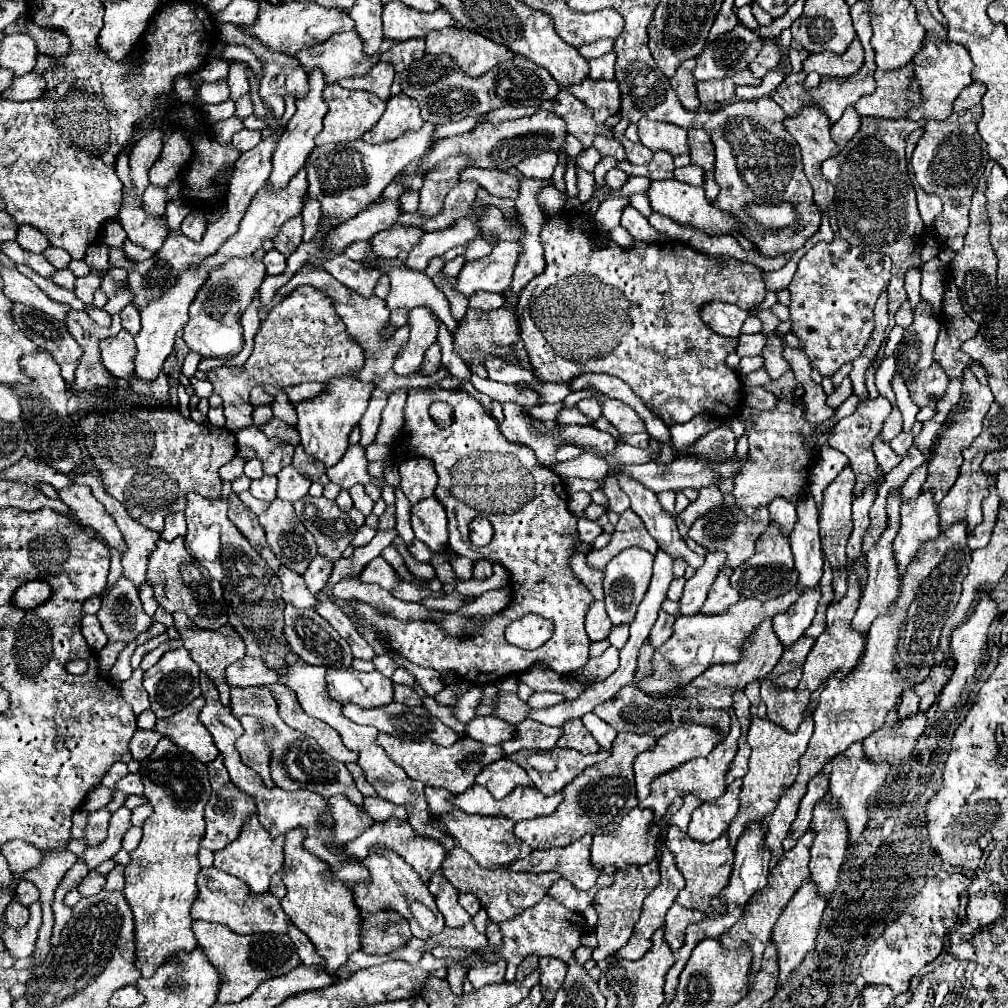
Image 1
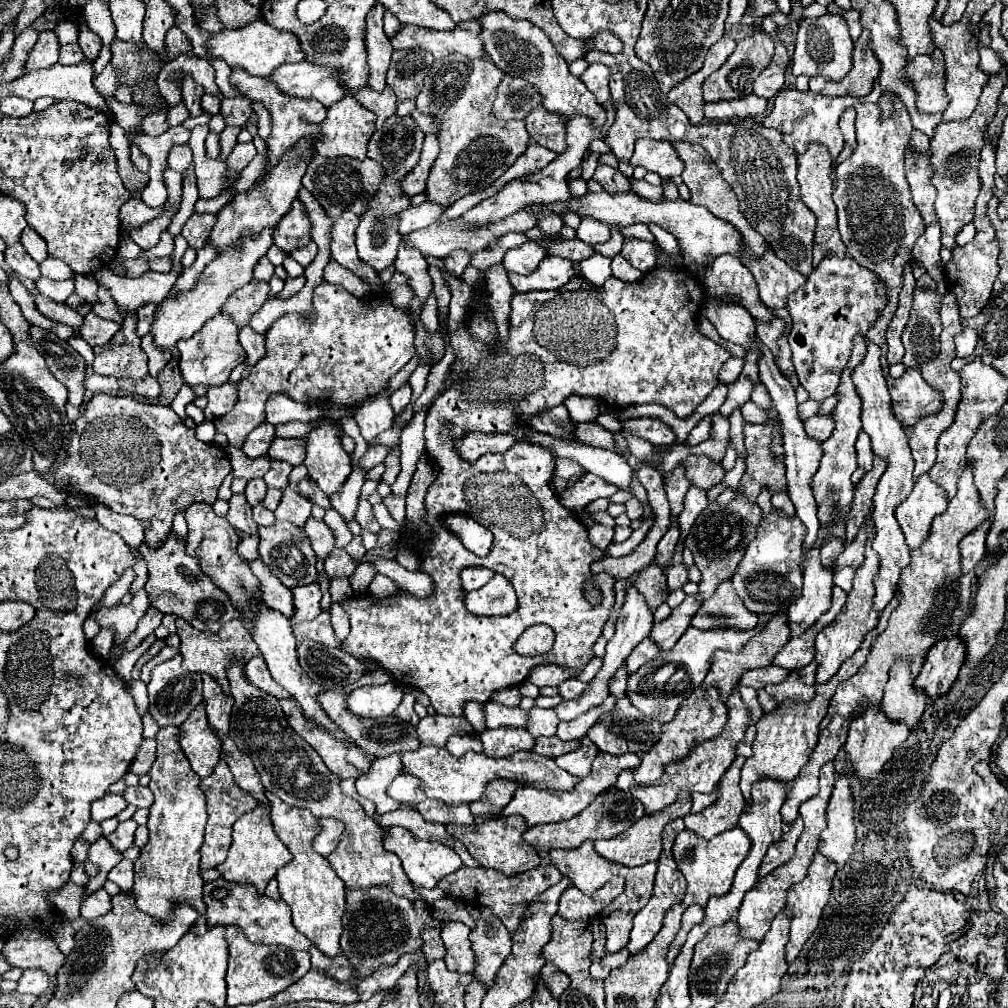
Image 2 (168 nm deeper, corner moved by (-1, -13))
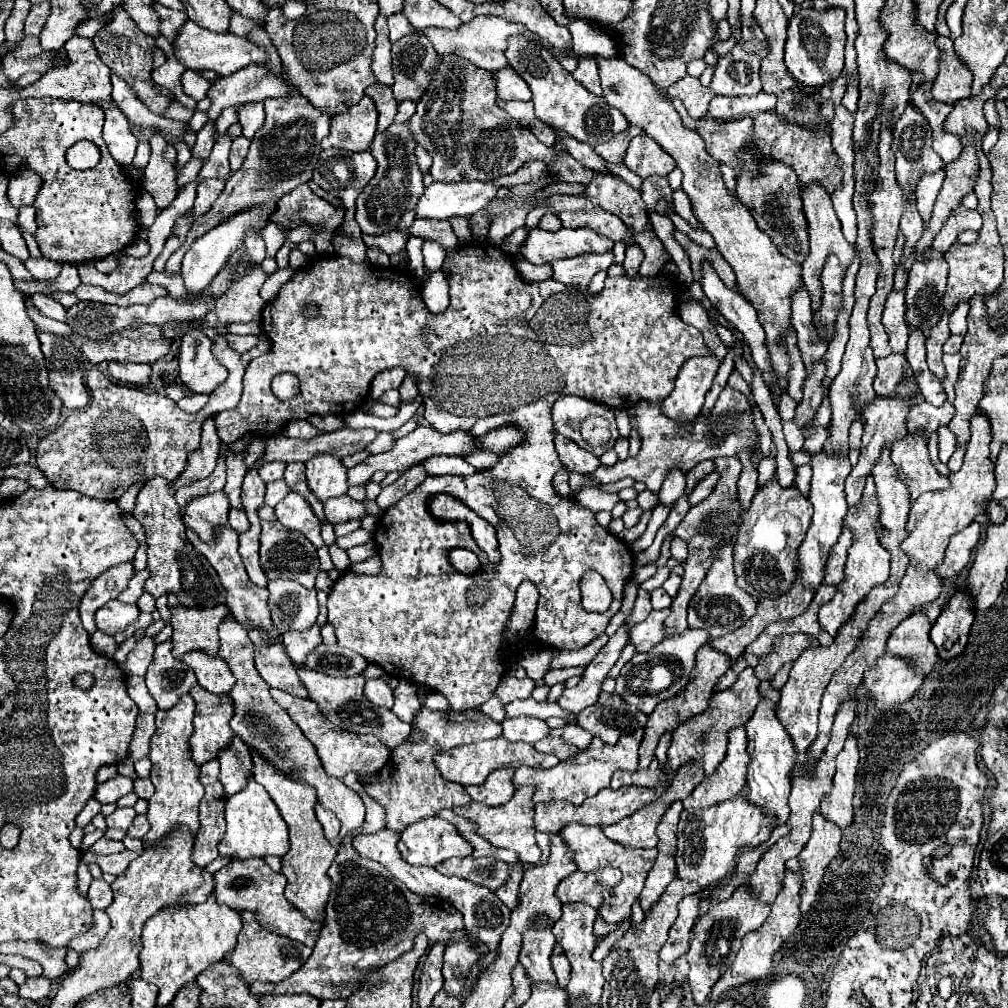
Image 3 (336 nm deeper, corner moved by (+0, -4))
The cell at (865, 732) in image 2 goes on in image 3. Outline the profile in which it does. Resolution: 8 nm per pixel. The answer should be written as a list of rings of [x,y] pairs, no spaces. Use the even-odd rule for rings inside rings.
[[[885,652],[881,658],[877,658],[863,676],[863,686],[871,692],[875,706],[883,712],[899,702],[911,700],[921,684],[923,676],[915,670],[915,664],[891,652]]]

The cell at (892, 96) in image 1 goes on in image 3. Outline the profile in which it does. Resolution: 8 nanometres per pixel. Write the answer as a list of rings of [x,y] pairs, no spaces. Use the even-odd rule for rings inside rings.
[[[943,38],[939,74],[933,82],[933,98],[939,102],[953,104],[959,98],[971,96],[971,82],[973,82],[973,74],[955,54],[953,40]]]

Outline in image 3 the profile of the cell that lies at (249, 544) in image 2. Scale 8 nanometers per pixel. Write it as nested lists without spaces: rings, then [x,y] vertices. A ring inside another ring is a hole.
[[[231,508],[229,510],[229,526],[235,528],[235,530],[239,530],[239,534],[249,528],[249,520],[247,520],[243,508]]]

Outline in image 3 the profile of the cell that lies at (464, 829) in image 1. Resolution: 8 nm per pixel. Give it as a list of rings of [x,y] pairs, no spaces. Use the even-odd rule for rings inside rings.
[[[523,786],[515,792],[515,796],[503,804],[503,806],[485,806],[485,804],[477,804],[477,802],[471,802],[467,806],[459,806],[459,808],[453,808],[455,814],[463,814],[467,818],[471,818],[475,824],[477,824],[477,832],[487,838],[493,846],[499,846],[499,848],[507,848],[507,850],[513,850],[519,854],[521,862],[527,862],[527,864],[539,864],[539,858],[541,858],[541,850],[535,842],[535,822],[533,822],[533,814],[535,814],[535,804],[533,804],[533,792],[535,788],[533,786]]]

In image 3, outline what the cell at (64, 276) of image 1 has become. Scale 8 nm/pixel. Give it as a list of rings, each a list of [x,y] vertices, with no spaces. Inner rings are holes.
[[[27,258],[25,268],[31,272],[33,278],[37,280],[53,280],[57,278],[57,274],[61,272],[61,262],[55,260],[47,260],[47,258]]]

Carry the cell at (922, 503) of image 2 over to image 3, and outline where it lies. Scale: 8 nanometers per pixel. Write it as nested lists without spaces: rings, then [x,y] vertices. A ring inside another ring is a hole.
[[[923,430],[909,432],[901,440],[895,440],[891,458],[899,470],[901,482],[909,486],[911,502],[915,502],[927,490],[949,488],[949,478],[941,476],[929,458],[927,438]]]

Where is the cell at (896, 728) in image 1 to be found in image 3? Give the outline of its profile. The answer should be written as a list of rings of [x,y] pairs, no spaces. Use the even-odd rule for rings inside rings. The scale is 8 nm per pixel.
[[[913,612],[897,628],[893,628],[887,650],[891,654],[903,654],[909,660],[917,662],[917,670],[925,676],[931,672],[937,660],[937,648],[929,638],[931,624],[923,612]]]

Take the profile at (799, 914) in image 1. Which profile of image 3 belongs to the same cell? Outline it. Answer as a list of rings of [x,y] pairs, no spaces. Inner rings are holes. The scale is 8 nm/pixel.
[[[813,814],[813,830],[805,848],[791,860],[787,860],[787,868],[799,872],[803,876],[801,888],[801,910],[807,914],[809,906],[815,902],[819,884],[827,864],[839,852],[841,830],[837,824],[827,820],[823,814]]]

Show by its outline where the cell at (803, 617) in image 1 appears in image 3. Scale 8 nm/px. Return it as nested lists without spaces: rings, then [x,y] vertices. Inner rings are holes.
[[[825,450],[815,454],[809,464],[813,468],[811,490],[809,490],[809,502],[813,504],[813,522],[811,522],[811,528],[807,530],[803,544],[801,544],[799,562],[801,562],[801,580],[805,584],[811,584],[813,588],[819,588],[821,578],[823,578],[823,570],[825,570],[825,558],[829,554],[829,548],[837,542],[841,528],[843,528],[843,518],[847,514],[843,482],[851,472],[851,464],[849,464],[847,456],[845,458],[843,456],[831,456]]]

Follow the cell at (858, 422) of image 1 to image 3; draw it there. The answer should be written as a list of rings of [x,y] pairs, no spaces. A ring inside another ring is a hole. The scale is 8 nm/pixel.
[[[855,420],[851,424],[851,430],[849,430],[849,460],[851,460],[851,466],[855,466],[857,464],[857,458],[859,458],[861,436],[863,436],[863,422],[861,420]]]

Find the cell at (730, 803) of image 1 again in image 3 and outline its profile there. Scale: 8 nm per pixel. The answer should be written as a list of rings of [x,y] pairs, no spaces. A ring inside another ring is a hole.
[[[743,726],[729,730],[729,748],[725,760],[715,768],[713,774],[705,776],[701,784],[683,800],[685,808],[709,808],[715,802],[723,802],[743,792],[747,776],[747,732]]]

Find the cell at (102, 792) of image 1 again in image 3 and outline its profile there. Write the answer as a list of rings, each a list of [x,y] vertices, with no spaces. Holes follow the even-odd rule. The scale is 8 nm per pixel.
[[[117,774],[115,778],[103,782],[97,786],[97,792],[95,792],[95,798],[101,802],[101,804],[109,804],[109,802],[117,802],[121,796],[129,794],[133,790],[133,780],[129,776],[121,776]]]

